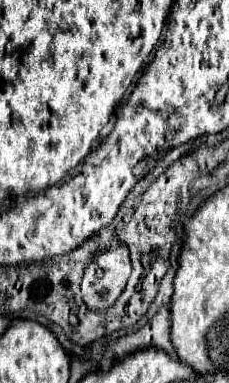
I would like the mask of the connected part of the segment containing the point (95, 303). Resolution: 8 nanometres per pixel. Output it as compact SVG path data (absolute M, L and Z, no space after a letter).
M126 245L120 249L106 249L92 257L82 277L82 301L92 311L104 311L122 295L132 273Z

